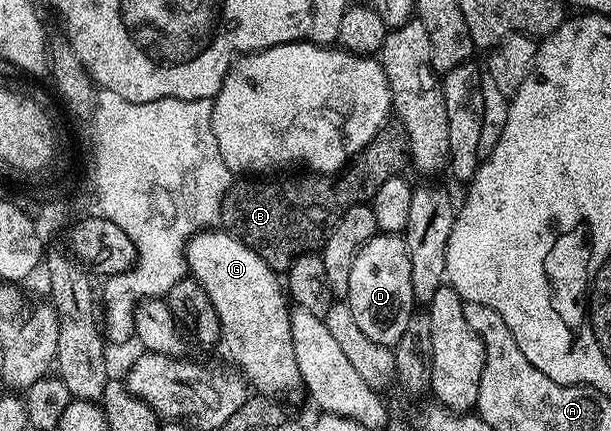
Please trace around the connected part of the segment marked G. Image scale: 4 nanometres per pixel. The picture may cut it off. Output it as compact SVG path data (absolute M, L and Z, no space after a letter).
M225 231L195 233L186 242L184 252L189 276L204 287L220 319L221 348L226 348L227 355L235 361L233 364L240 370L243 378L252 385L254 381L253 388L257 392L279 399L285 399L289 393L294 393L297 389L301 390L303 384L300 367L296 363L296 351L292 351L288 297L279 274L270 268L270 264L259 253L252 251L252 247L248 247L238 237Z

